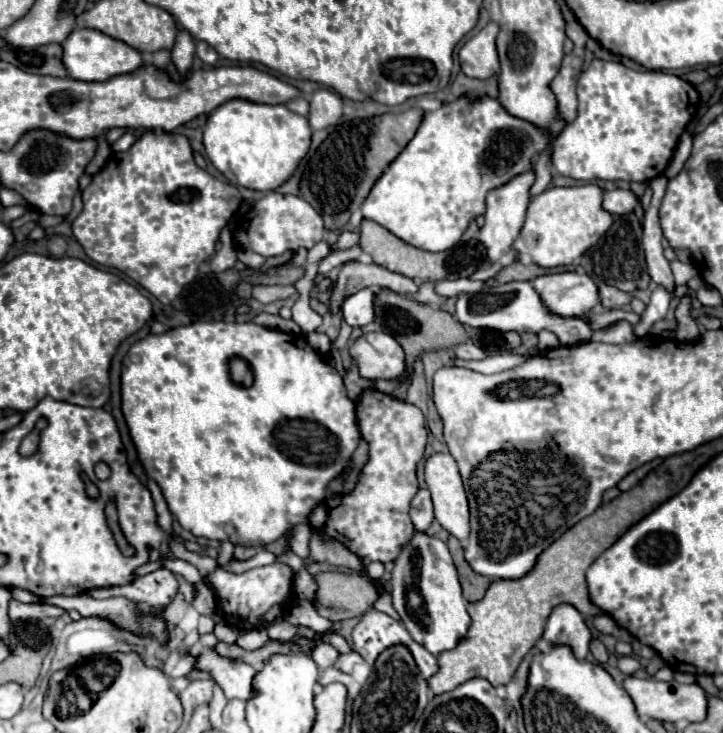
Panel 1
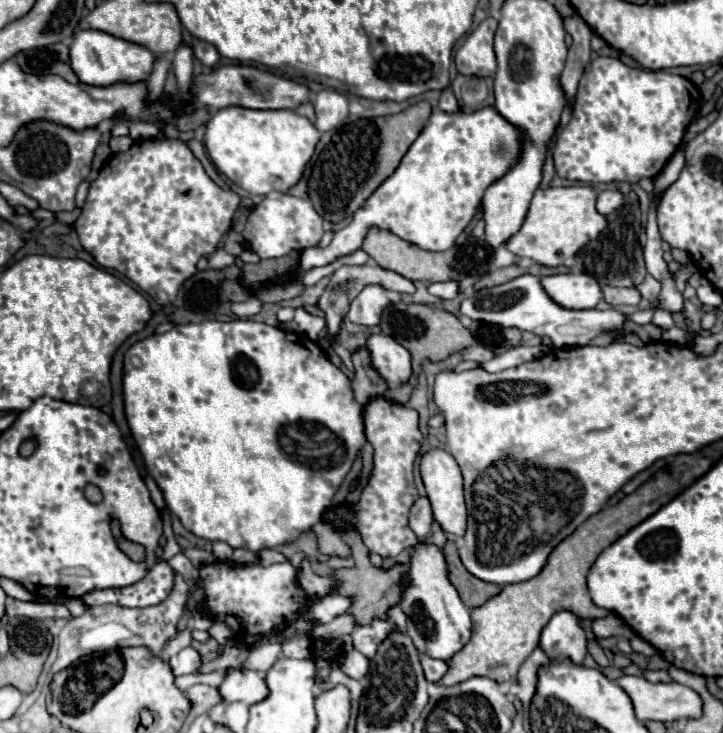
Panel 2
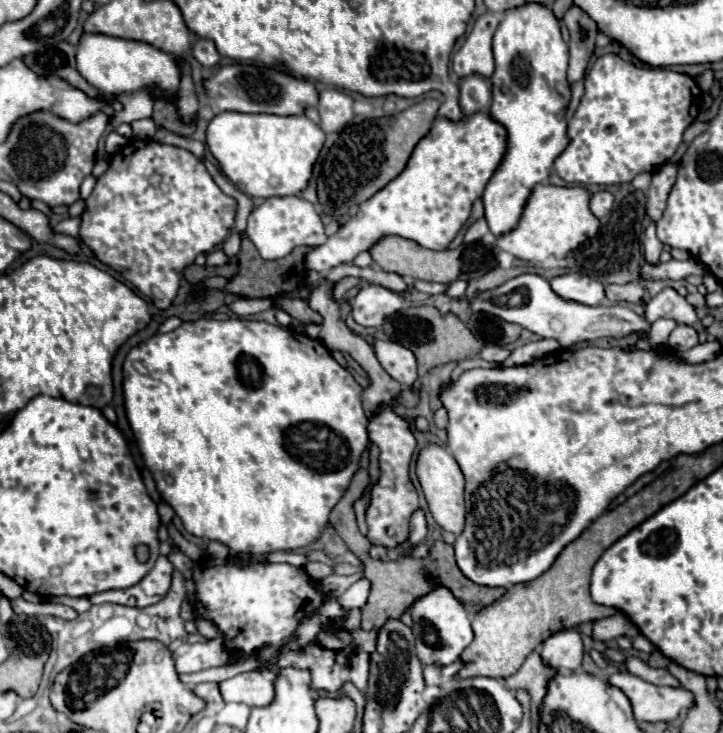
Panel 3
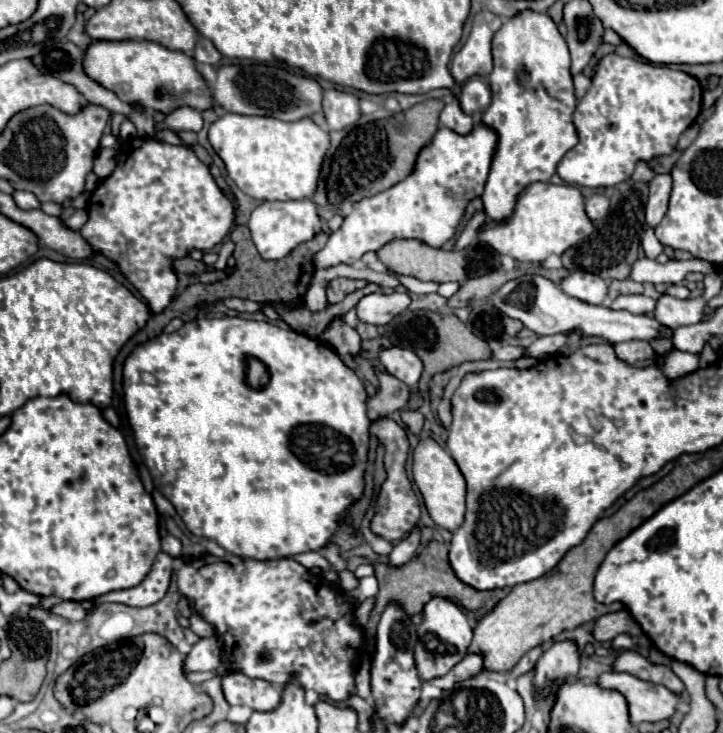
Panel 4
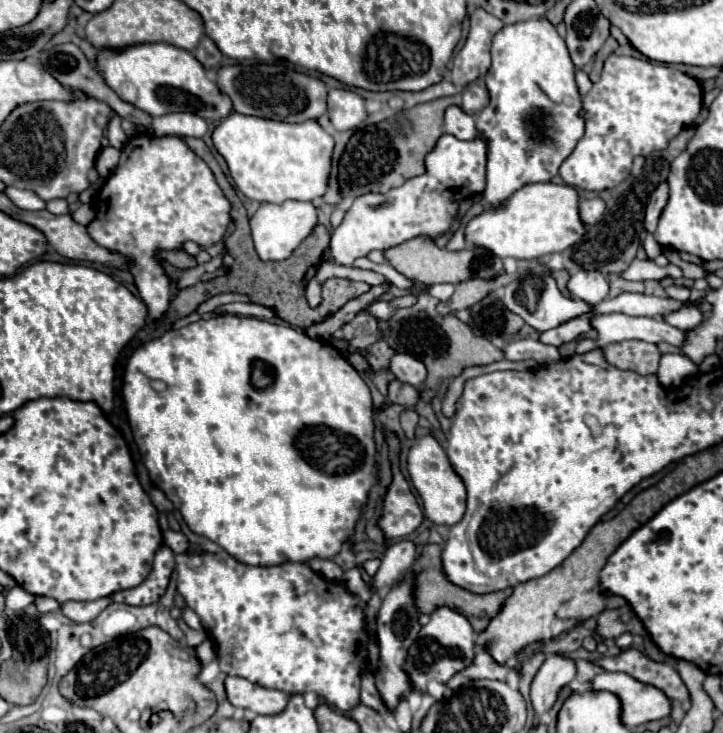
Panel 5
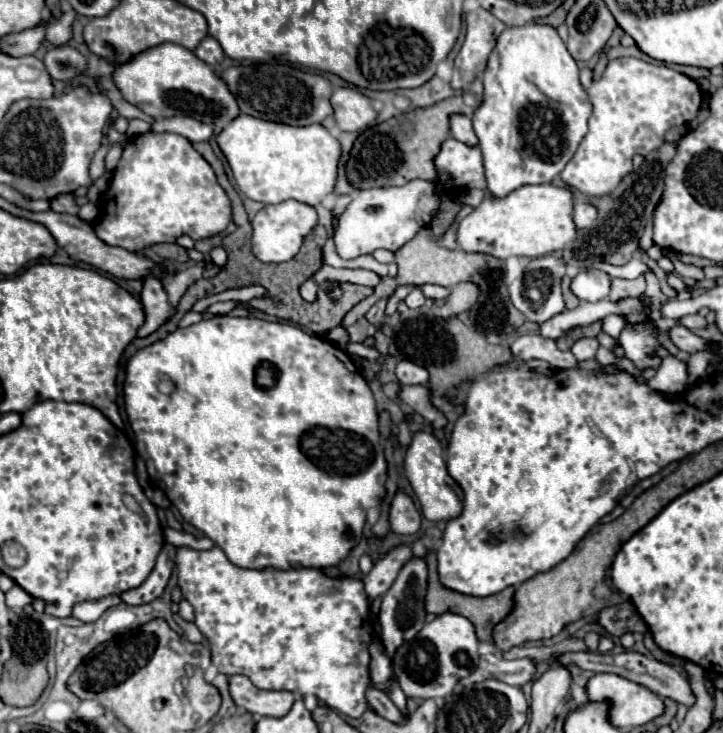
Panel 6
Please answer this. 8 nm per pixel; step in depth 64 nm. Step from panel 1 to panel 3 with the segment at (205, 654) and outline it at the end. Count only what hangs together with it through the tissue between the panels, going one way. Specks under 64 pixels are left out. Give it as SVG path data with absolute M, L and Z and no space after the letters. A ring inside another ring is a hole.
M267 668L238 674L222 682L222 698L224 702L266 706L274 698L274 680L275 674Z

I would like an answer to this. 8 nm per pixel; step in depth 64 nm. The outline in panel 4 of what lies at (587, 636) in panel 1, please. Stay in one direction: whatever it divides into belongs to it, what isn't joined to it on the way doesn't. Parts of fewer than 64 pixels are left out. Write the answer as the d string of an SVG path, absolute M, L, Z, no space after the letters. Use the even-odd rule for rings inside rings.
M558 640L552 642L540 656L536 664L536 684L534 690L538 694L546 692L552 680L564 680L568 676L576 676L580 666L580 652L574 640Z

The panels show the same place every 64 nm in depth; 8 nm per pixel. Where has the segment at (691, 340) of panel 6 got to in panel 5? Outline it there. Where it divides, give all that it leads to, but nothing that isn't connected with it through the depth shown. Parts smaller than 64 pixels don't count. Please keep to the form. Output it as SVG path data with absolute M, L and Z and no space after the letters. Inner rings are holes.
M592 314L590 328L600 334L602 346L622 340L644 340L644 342L668 342L680 346L684 332L654 318L634 318L628 314Z

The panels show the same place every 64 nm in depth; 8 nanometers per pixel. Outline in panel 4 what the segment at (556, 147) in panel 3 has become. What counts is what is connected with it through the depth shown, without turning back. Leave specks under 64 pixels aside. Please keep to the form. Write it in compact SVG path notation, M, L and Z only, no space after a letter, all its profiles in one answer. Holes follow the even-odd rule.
M520 12L520 16L504 20L492 40L492 56L494 70L488 76L492 88L492 104L482 114L482 122L498 132L498 148L492 160L482 202L486 216L496 224L504 224L504 220L508 220L514 212L518 196L534 182L548 182L556 172L556 164L562 160L562 156L572 146L576 146L578 138L572 124L576 98L570 74L570 52L566 40L558 32L558 26L548 16L548 12Z

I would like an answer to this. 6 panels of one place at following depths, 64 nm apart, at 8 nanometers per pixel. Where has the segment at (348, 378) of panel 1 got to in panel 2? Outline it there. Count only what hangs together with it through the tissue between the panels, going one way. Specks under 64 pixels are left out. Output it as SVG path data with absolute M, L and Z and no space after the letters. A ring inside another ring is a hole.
M366 350L354 354L354 378L352 378L352 392L358 404L366 404L374 396L382 396L388 384L370 368L370 356Z

